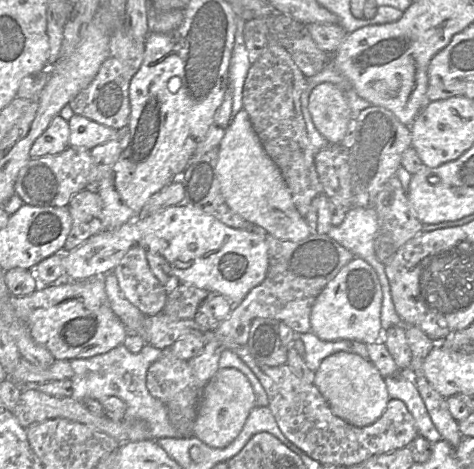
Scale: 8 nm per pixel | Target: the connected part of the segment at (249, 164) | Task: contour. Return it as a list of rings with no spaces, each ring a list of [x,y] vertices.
[[[244,108],[232,117],[219,144],[216,170],[222,195],[235,213],[281,240],[300,241],[310,236],[308,223],[297,210],[279,167],[265,152]]]

